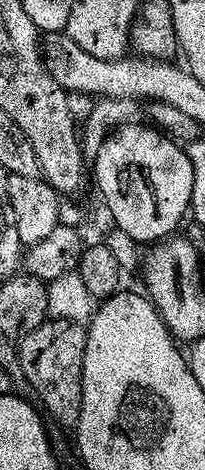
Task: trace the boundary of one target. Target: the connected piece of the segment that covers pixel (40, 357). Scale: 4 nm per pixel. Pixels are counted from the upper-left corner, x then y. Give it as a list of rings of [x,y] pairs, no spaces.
[[[57,317],[45,319],[34,331],[30,331],[25,337],[19,338],[18,348],[25,379],[31,385],[31,392],[34,397],[37,397],[44,404],[45,411],[43,410],[43,412],[49,418],[52,416],[60,425],[75,427],[78,423],[78,415],[82,411],[82,359],[86,351],[85,326],[78,321],[67,321]]]

